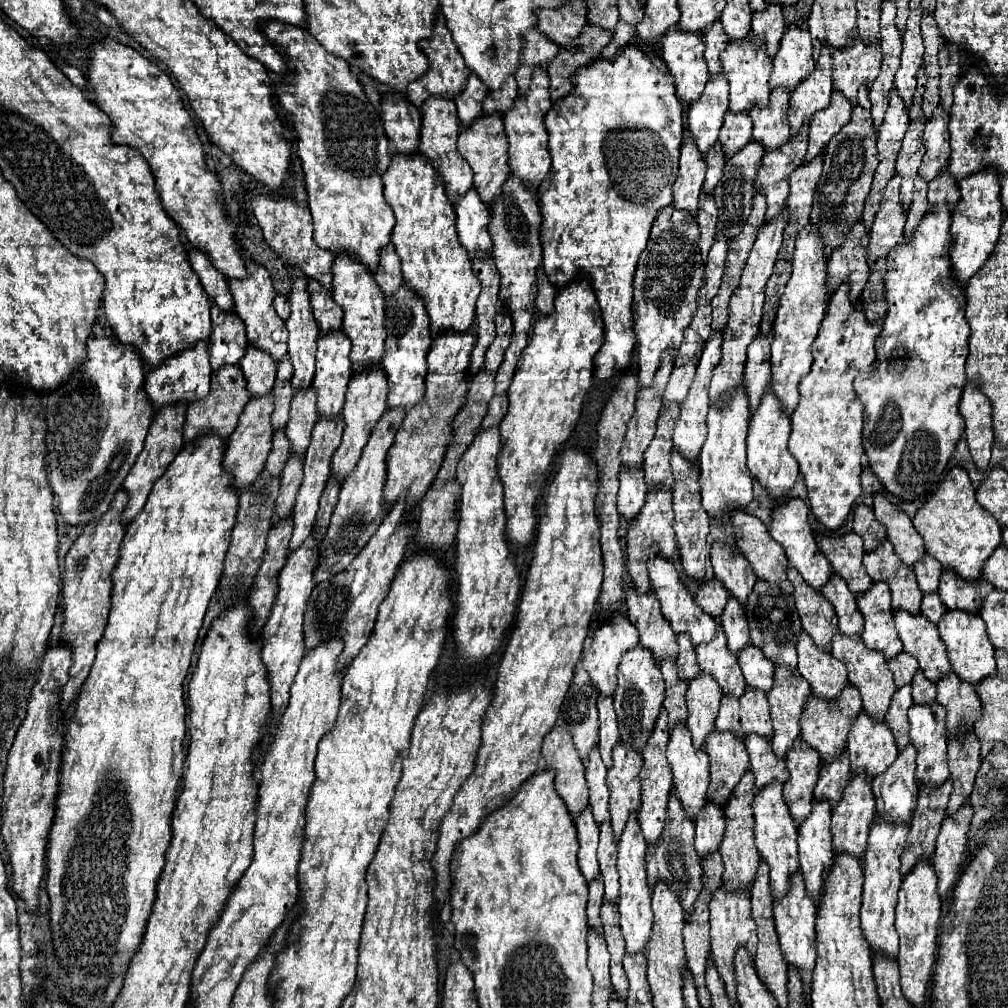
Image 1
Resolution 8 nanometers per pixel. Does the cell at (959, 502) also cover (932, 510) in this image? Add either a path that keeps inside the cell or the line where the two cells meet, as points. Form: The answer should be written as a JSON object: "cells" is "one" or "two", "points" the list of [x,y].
{"cells":"one","points":[[950,513]]}

